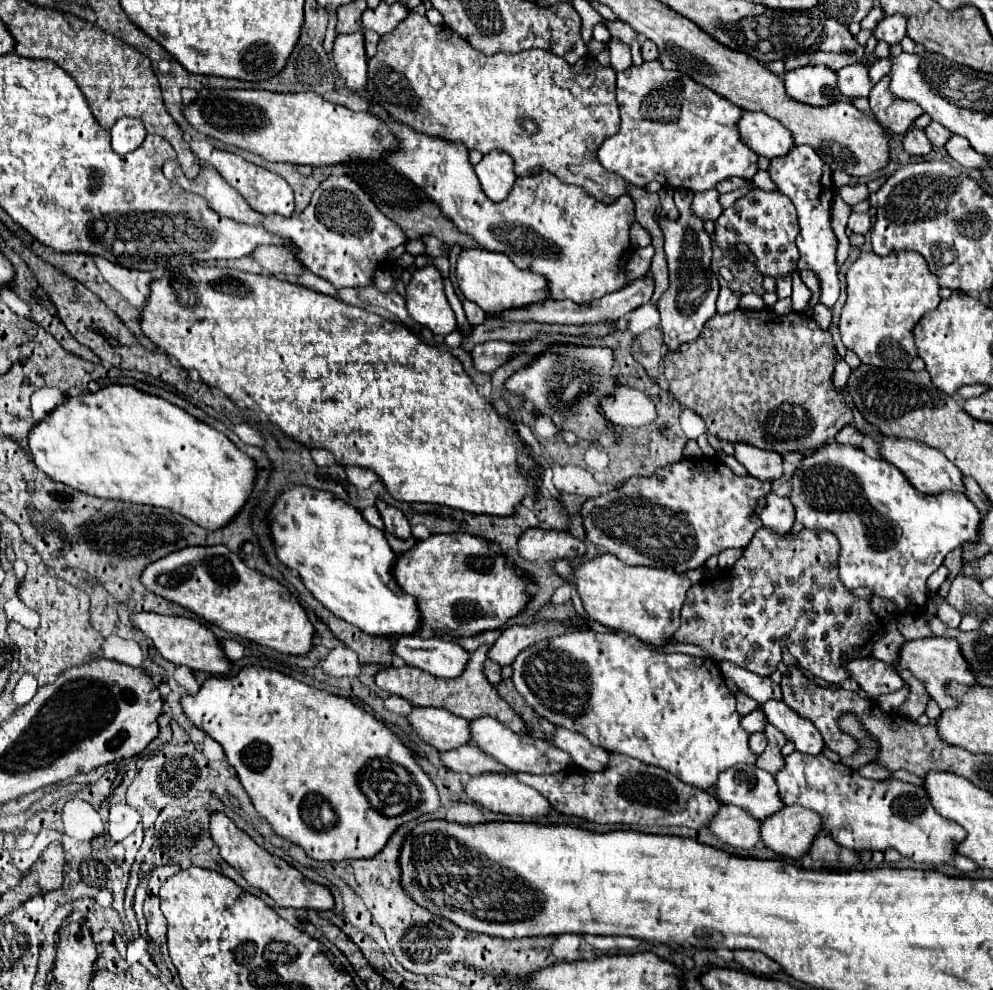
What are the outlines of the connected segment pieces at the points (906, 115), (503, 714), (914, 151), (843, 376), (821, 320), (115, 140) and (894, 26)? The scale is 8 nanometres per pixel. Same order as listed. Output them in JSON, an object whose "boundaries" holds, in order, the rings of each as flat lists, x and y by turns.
{"boundaries":[[[887,75,873,85,871,95,869,95,869,103,871,103,871,111,875,115,875,119,885,125,891,133,895,135,903,135,913,123,915,119,923,113,923,109,917,103,907,103,905,99,895,99,895,95,891,95,889,89,889,81]],[[481,645,479,651,475,651,471,655,471,661,469,661,465,673,461,677,455,677,455,679,439,679,439,677,431,675,431,673,425,673,425,671,419,671,415,667,405,665,401,669,389,667,389,669,379,671,375,681,377,681,377,685,381,689,411,701,415,707,441,707,441,709,449,709,451,713,461,715,467,721,491,715,491,717,497,717,499,721,503,721,513,733,525,733,525,723,523,723,521,715,515,713,509,707,509,703,499,697,499,693,495,691,495,685,491,685,487,681,485,673,483,673,483,663,487,659,487,651,489,651,487,645]],[[911,127,905,137,903,137,903,149,909,153,909,155,915,155,915,157,923,157,927,153,931,153,931,143,927,139,927,135,923,135,923,129,917,129,917,127]],[[839,359,837,367,835,367,835,385,837,387,845,387,849,375,851,375,851,367,843,359]],[[817,303,817,305,813,307,813,319,815,319,819,325,823,325,825,329,829,329,829,323,831,323,831,309,825,307,825,305,821,305,821,303]],[[121,117,111,127,111,147,119,155,131,153,131,151,135,151,143,143,145,135,147,135,147,131,145,131,141,119]],[[885,15,883,21,873,29,873,37,887,43,899,43,905,35,905,19,903,15]]]}

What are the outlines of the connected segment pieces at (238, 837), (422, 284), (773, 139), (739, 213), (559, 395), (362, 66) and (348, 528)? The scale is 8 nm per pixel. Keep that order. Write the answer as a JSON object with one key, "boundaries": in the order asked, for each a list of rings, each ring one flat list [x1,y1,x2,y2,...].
{"boundaries":[[[213,813,211,815,211,837,217,843,221,857,235,869,239,871,249,885,265,891,279,907,303,907,303,909,315,909,315,911,327,911,335,905,333,895,329,891,329,887,319,885,309,881,307,877,303,877,303,873,299,873,295,867,291,867,287,861,283,861,281,857,271,855,269,851,265,851,263,847,259,847,245,831,241,831,229,817,225,817,223,813]],[[435,267,413,273,407,285,407,309,417,323,429,327,435,335,449,335,457,329,455,313,443,291,443,277]],[[745,111,743,119,739,121,739,133,749,149,767,159,783,157,795,145,791,139,791,131,763,113]],[[753,189,723,211,723,215,715,221,715,235,719,247,725,251,735,251,739,243,747,245,749,251,757,257,755,267,763,275,771,275,777,279,797,269,799,251,795,247,795,237,799,235,799,225,795,205,785,195]],[[555,345,537,361,533,361,527,369,517,371,509,381,507,389,525,397,525,401,533,401,539,415,547,415,555,425,563,425,563,431,575,431,577,443,597,445,601,433,611,431,609,421,599,415,597,407,603,397,607,397,615,387,615,377,611,377,613,369,613,353,603,347,571,347,571,345]],[[363,31,351,35,337,35,333,45,333,59,339,75,347,81,347,87,359,97,367,99,363,93,367,81,367,55,363,47]],[[287,487,271,509,271,537,275,543,277,557,289,567,297,569,305,587,321,601,331,613,343,621,355,625,367,635,375,637,395,637,413,635,421,629,421,615,417,599,407,595,393,577,393,565,397,555,391,551,385,533,369,525,363,515,349,503,337,499,333,493,311,489,311,487]]]}

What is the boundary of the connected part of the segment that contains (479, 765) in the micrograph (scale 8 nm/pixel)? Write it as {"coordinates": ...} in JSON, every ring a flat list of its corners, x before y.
{"coordinates":[[475,745,445,751,445,753,441,753,441,759,451,771,463,775,465,779,471,777,471,775,479,775,479,773,507,773,507,775,513,775,501,763,495,763,495,759,491,759,491,755,487,755,485,751,479,751]]}

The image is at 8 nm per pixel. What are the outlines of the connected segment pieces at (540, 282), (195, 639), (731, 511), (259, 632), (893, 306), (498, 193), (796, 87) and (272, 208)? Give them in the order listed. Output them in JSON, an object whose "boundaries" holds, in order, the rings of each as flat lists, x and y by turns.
{"boundaries":[[[467,249,461,251,457,259,457,283,459,291,465,299,477,303,487,315,497,315,507,309,521,309,533,303,543,303,549,299,549,283,543,279,543,275,537,275,533,271,525,271,515,267,515,263,503,255,483,249]],[[135,613,133,623,137,629,141,629,155,645,155,649,171,663,175,665,185,665,191,667,193,671,205,671,211,675,227,675,231,671,231,661,225,657,219,639,215,633,189,617,179,617,179,615,159,615,159,613]],[[689,457,669,467,657,469,649,477,627,479,623,487,589,499,581,513,587,539,603,547,607,553,617,555,627,565,645,565,685,573,689,569,701,567,711,555,719,555,729,547,743,549,753,539,755,531,763,525,761,519,753,515,753,503,757,503,757,497,767,495,769,487,771,481,759,481,751,475,737,477,719,459]],[[225,545,185,547,145,567,143,585,167,601,179,603,205,621,241,639,289,655,307,655,315,627,297,599,275,579,249,569,245,561]],[[863,251,847,271,847,301,839,321,841,341,867,365,907,369,909,361,917,357,911,331,927,311,939,305,939,301,937,275,929,271,923,255,899,251,879,257,873,251]],[[491,151,487,153,479,165,475,165,475,175,483,193,499,203,507,199,517,175,513,171,513,159,505,151]],[[819,65,789,71,785,75,785,89,793,99,813,107,825,107,843,99,837,87,837,73]],[[213,149,211,157,209,157,209,163,221,173,221,177,239,191,239,195,249,203,249,207,253,211,259,211,263,215,273,215,273,213,279,213,283,217,291,217,293,211,295,211,295,197,293,197,293,191,289,187,289,183,281,177,281,175,275,175,263,167,257,167,253,163,249,163,247,159,235,155,235,153,229,153,229,151,221,151,221,149]]]}

